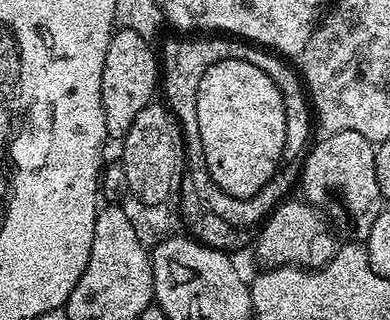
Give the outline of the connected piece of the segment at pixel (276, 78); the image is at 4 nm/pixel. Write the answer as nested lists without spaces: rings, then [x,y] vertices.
[[[201,35],[201,43],[205,43],[205,61],[201,61],[203,65],[211,67],[220,61],[239,59],[240,61],[246,61],[255,67],[259,67],[259,71],[266,73],[266,75],[277,84],[279,91],[283,95],[285,108],[289,110],[289,118],[285,120],[287,123],[287,131],[285,132],[283,158],[286,162],[300,158],[302,154],[306,152],[307,146],[310,144],[309,128],[315,125],[315,121],[311,116],[311,102],[307,96],[307,90],[303,84],[302,78],[299,76],[298,70],[294,68],[294,66],[292,69],[291,66],[284,65],[284,63],[289,63],[282,60],[276,52],[270,51],[265,47],[258,47],[256,44],[250,43],[244,39],[230,39],[225,35]]]

